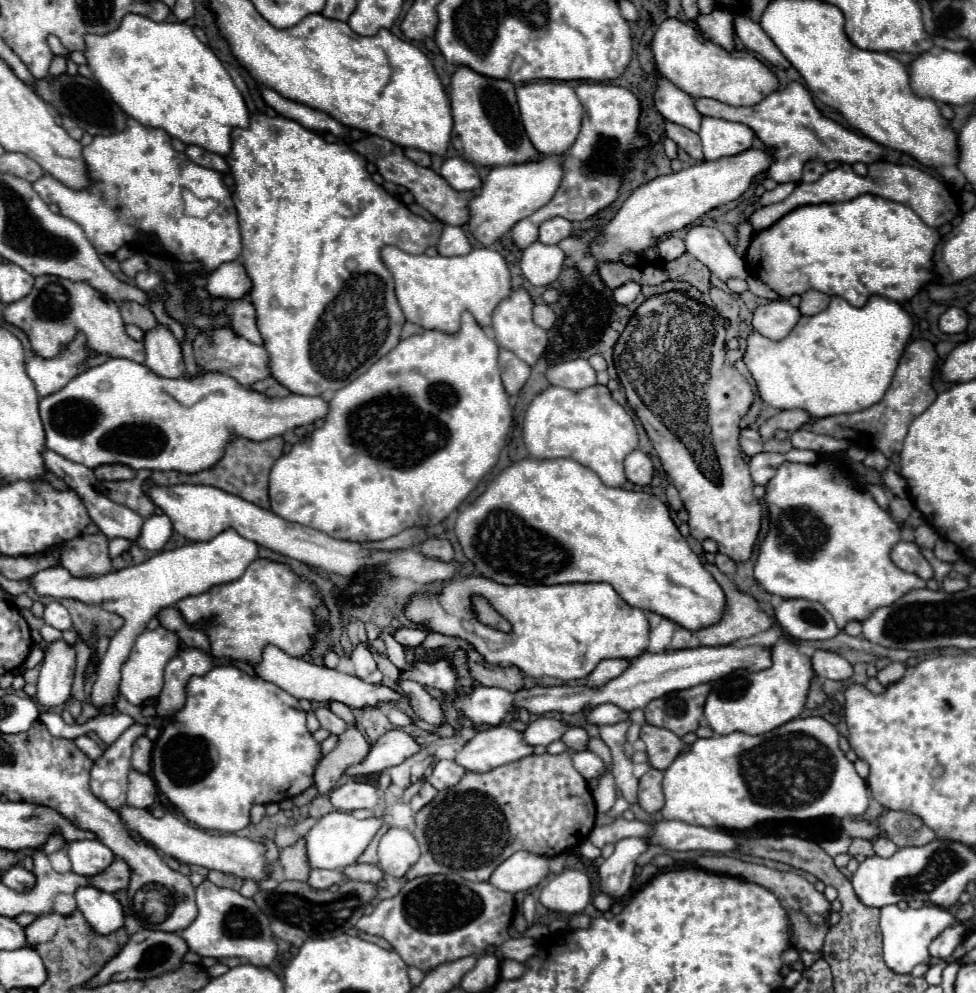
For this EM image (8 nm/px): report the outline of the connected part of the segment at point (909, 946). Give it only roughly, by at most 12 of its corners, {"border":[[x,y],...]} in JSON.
{"border":[[936,904],[884,906],[884,962],[910,974],[956,916]]}

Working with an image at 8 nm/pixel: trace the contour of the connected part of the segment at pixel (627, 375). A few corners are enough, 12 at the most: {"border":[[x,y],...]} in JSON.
{"border":[[646,300],[618,378],[690,536],[746,562],[762,506],[738,446],[754,394],[724,318]]}

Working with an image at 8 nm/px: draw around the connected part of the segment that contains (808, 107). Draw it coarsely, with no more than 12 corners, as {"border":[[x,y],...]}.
{"border":[[800,82],[760,104],[696,100],[772,150],[768,178],[800,182],[810,160],[870,164],[882,148],[822,116]]}

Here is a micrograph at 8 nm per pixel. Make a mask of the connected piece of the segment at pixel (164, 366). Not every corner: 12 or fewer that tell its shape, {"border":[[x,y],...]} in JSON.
{"border":[[166,326],[146,332],[146,366],[182,378],[178,340]]}

